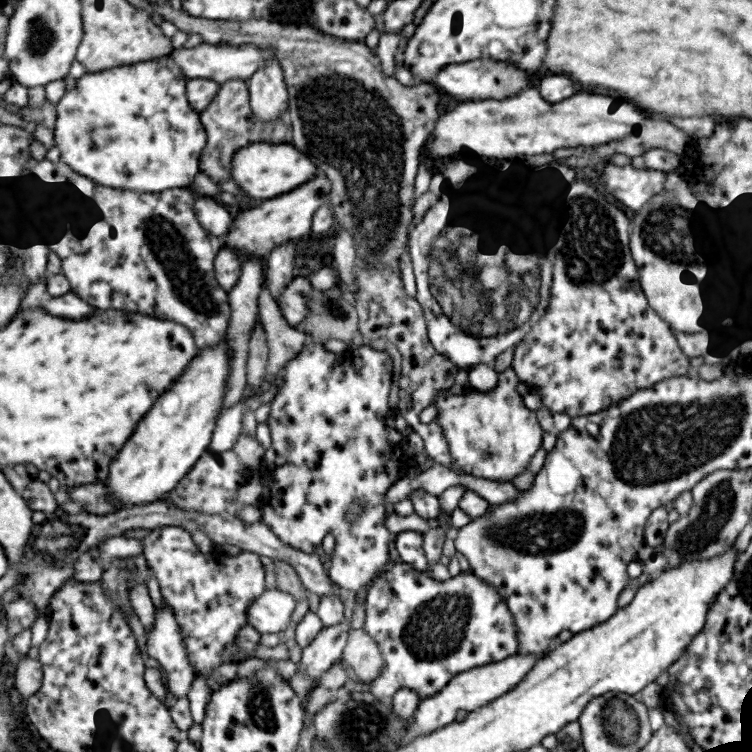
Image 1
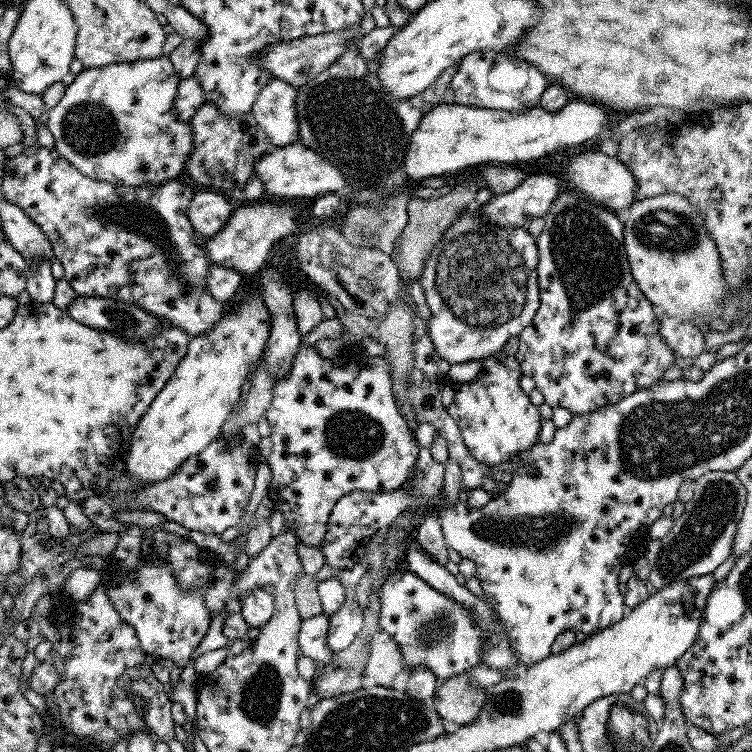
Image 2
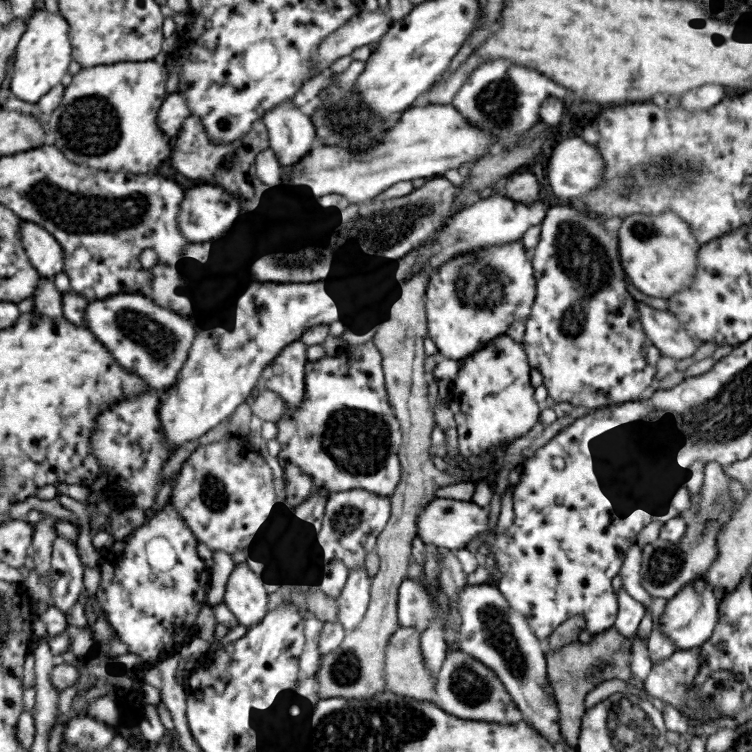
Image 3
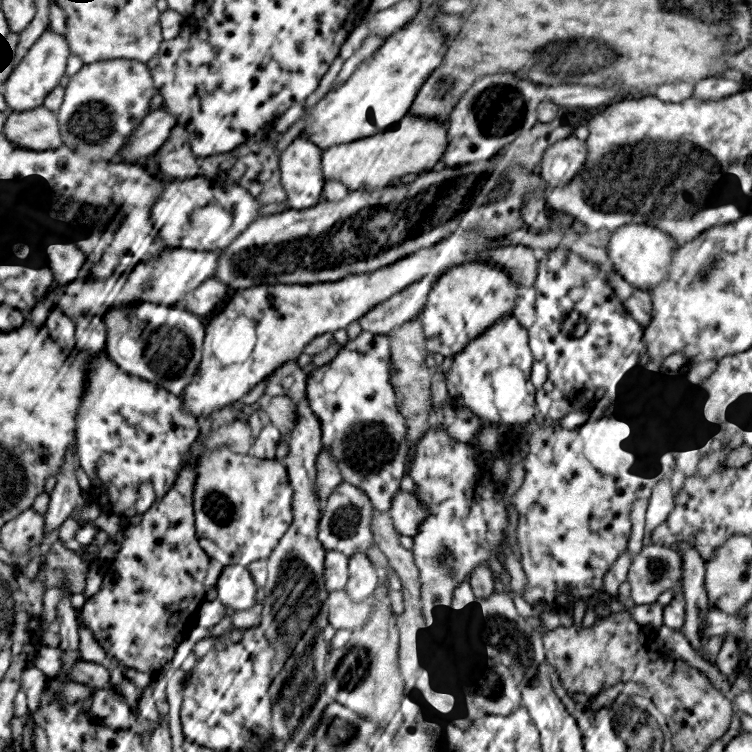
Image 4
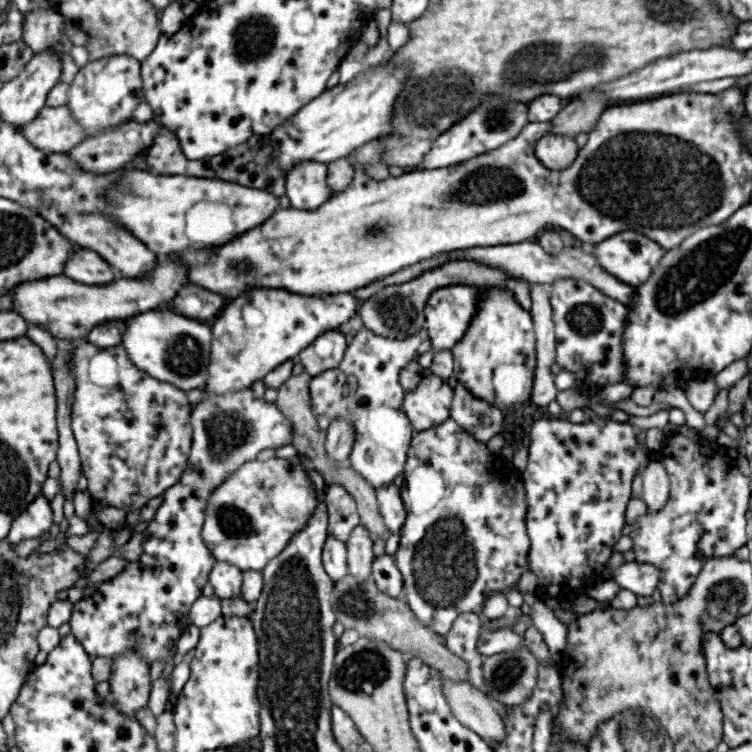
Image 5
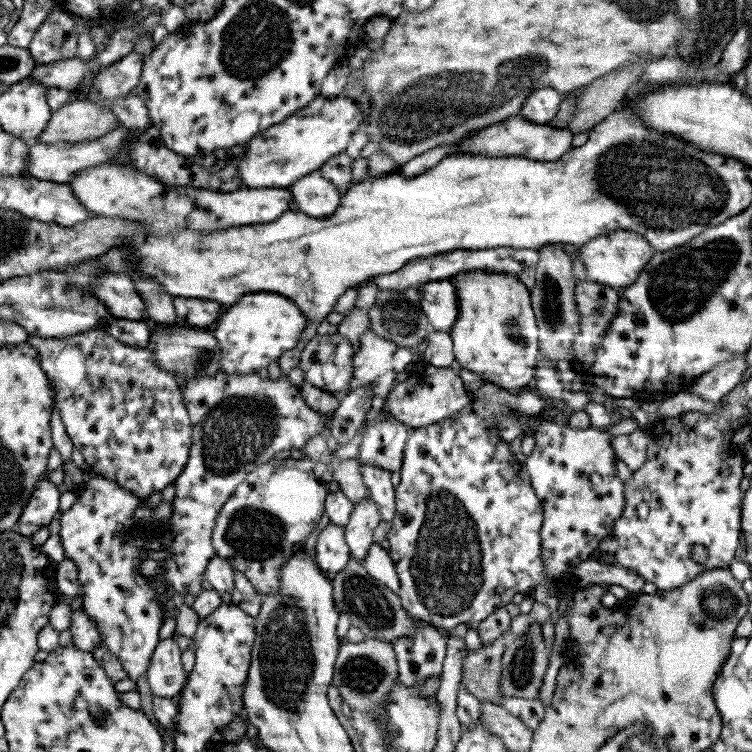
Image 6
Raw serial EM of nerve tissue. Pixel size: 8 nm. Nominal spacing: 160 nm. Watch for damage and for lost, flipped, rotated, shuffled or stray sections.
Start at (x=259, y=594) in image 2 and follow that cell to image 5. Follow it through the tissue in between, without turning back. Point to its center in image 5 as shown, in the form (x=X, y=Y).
(x=225, y=580)

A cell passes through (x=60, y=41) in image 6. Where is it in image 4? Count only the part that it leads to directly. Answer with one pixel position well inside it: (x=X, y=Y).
(x=21, y=8)

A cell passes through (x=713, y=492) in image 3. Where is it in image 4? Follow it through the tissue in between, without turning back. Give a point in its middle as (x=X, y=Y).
(x=654, y=569)

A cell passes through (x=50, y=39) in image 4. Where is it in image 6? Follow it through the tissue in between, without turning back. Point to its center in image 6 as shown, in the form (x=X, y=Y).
(x=23, y=110)

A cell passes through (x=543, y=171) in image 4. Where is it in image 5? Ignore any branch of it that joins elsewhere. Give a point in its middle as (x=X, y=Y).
(x=557, y=152)

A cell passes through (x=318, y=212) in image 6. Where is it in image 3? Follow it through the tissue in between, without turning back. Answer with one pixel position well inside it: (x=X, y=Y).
(x=290, y=134)

